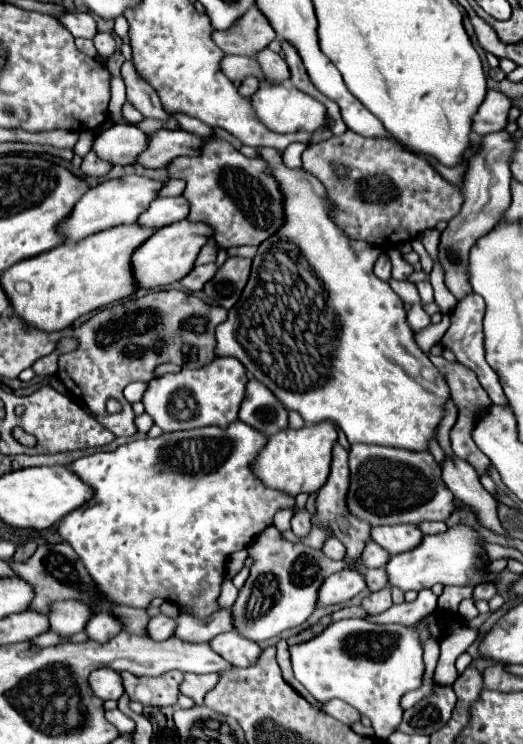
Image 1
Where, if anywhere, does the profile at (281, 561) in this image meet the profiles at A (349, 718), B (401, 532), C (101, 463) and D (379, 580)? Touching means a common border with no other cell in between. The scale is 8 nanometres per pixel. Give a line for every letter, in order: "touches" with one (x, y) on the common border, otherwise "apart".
A: apart
B: touches (381, 547)
C: touches (258, 535)
D: touches (370, 568)

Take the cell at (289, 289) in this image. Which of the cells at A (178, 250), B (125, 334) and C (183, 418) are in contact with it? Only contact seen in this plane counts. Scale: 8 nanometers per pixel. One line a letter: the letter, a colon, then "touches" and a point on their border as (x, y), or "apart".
A: apart
B: touches (214, 333)
C: touches (238, 360)

